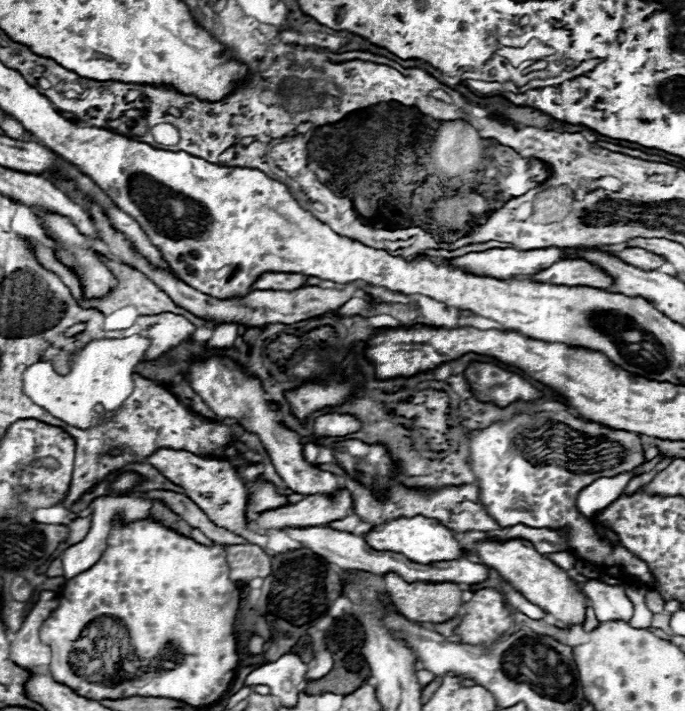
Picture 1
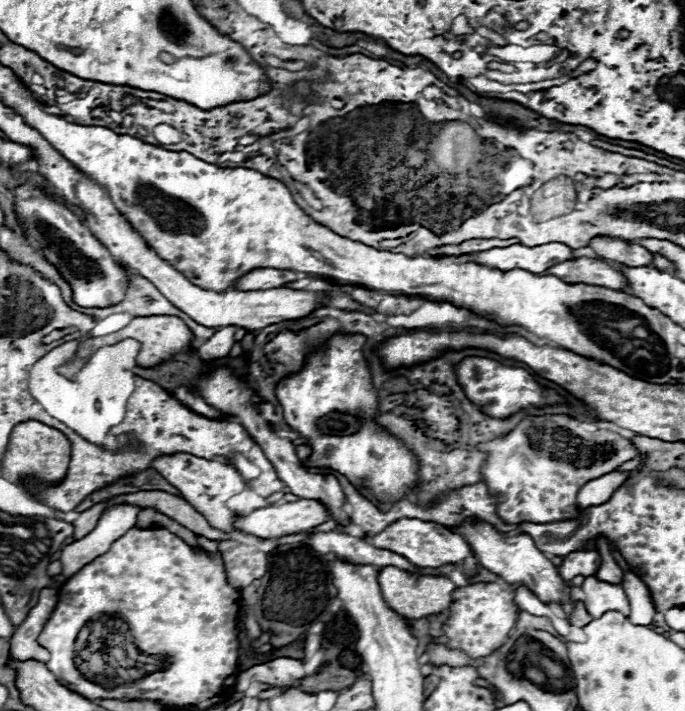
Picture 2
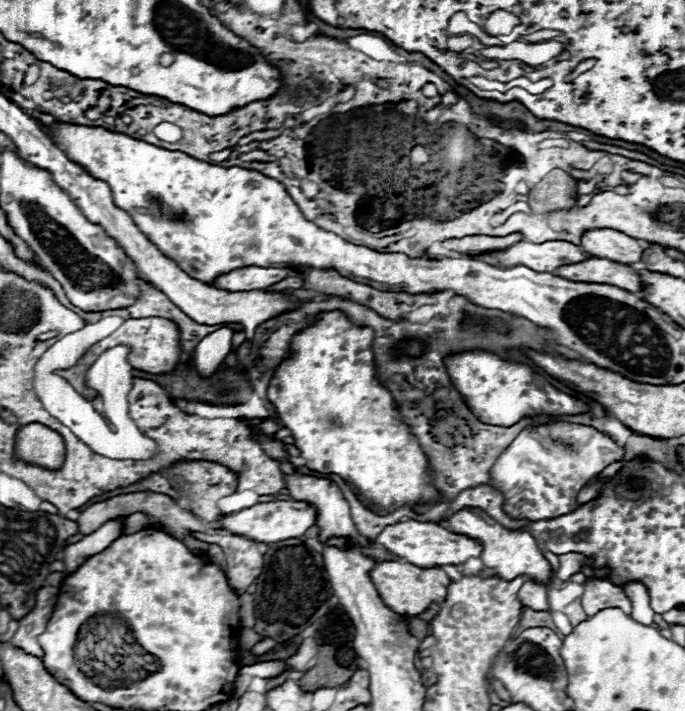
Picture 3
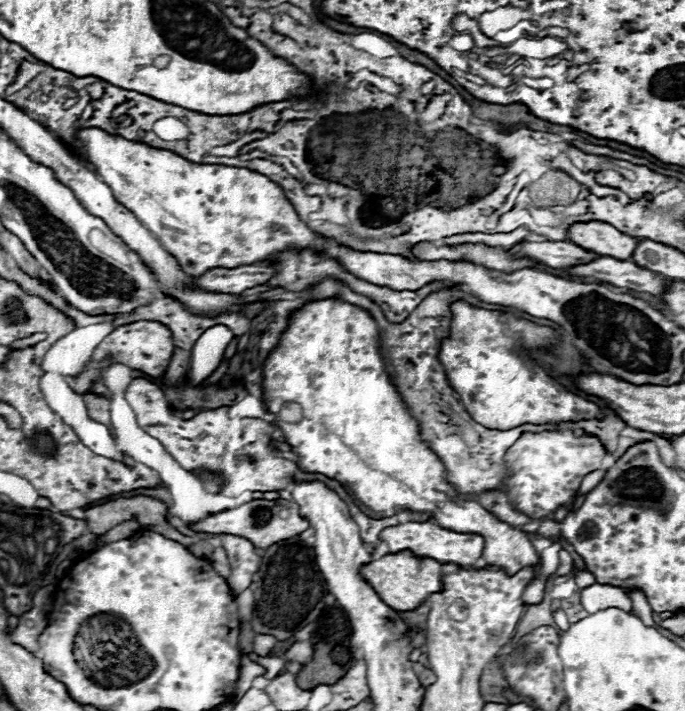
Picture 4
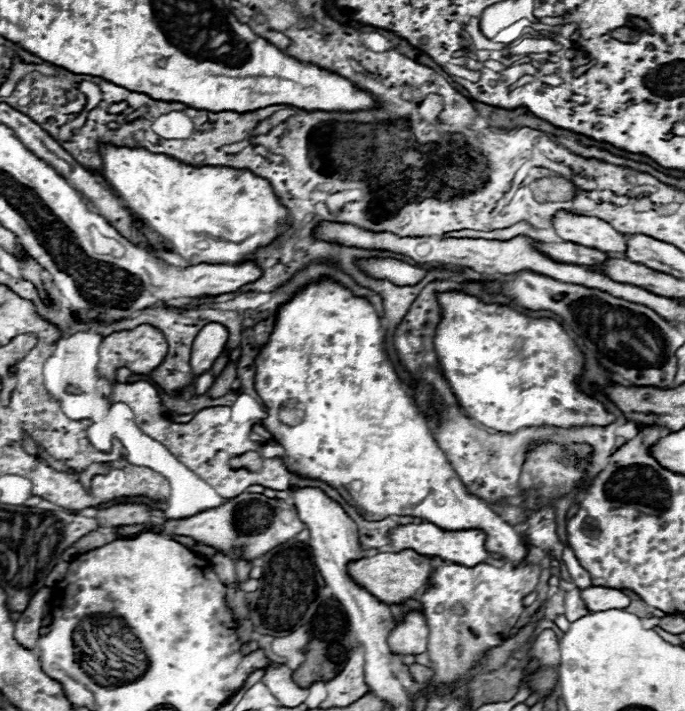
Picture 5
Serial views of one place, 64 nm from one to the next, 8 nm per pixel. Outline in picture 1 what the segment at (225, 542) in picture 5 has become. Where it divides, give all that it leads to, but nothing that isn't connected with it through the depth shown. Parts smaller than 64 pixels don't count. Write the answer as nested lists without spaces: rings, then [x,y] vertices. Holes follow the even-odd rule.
[[[340,488],[334,496],[310,494],[304,500],[260,514],[254,524],[260,528],[292,528],[292,526],[320,526],[334,520],[342,520],[352,510],[352,496],[346,488]]]

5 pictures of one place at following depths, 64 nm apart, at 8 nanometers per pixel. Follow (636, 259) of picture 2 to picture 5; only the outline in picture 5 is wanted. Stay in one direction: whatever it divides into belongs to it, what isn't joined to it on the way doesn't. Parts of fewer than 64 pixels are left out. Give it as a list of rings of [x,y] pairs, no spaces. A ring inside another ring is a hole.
[[[558,212],[554,218],[554,230],[562,240],[570,240],[574,244],[586,244],[588,248],[602,248],[606,254],[626,254],[626,238],[618,230],[614,230],[608,222],[598,220],[594,216],[574,216],[566,212]]]

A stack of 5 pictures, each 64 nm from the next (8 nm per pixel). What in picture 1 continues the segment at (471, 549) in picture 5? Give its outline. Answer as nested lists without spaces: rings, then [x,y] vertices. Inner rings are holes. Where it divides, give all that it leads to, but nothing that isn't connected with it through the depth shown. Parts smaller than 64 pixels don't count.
[[[414,516],[414,518],[396,518],[380,526],[378,530],[370,530],[364,534],[364,540],[378,550],[390,550],[404,554],[408,560],[418,562],[418,564],[432,564],[432,562],[442,562],[442,560],[456,560],[460,558],[460,544],[454,538],[454,532],[442,526],[434,518],[424,518],[424,516]]]

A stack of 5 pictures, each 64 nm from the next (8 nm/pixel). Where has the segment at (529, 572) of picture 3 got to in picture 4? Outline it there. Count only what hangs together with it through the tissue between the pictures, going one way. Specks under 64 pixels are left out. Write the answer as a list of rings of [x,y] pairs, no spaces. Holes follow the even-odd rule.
[[[320,300],[306,304],[294,312],[288,330],[282,334],[278,348],[264,364],[262,396],[268,410],[276,416],[274,424],[284,432],[292,452],[300,458],[298,466],[306,472],[324,474],[342,482],[358,502],[374,512],[394,516],[404,510],[432,512],[438,526],[452,532],[480,534],[484,538],[484,554],[488,566],[506,570],[510,576],[522,568],[534,568],[540,554],[532,546],[528,532],[500,522],[478,502],[466,500],[446,482],[444,464],[428,448],[418,432],[418,422],[410,416],[396,388],[390,384],[384,370],[384,360],[378,352],[378,326],[364,310],[342,300]]]

